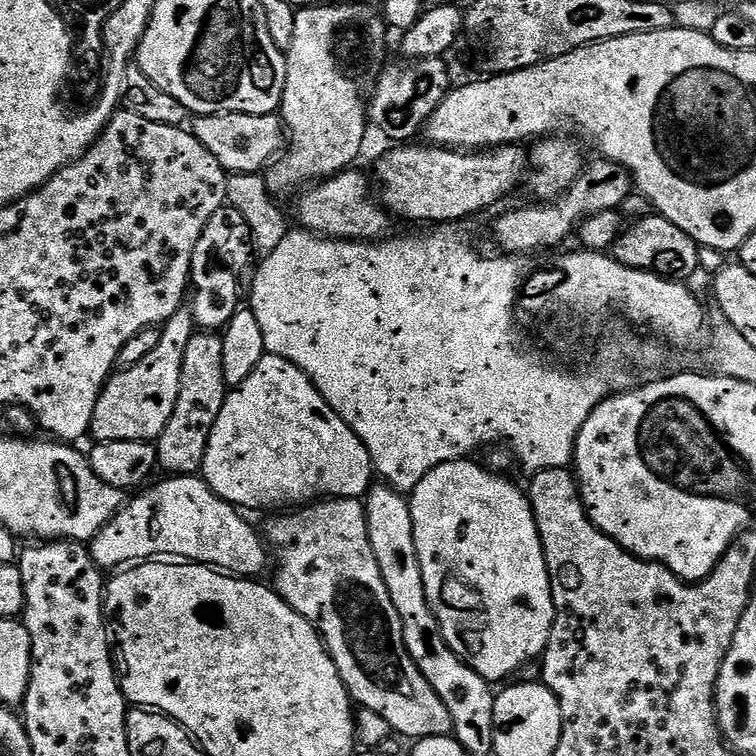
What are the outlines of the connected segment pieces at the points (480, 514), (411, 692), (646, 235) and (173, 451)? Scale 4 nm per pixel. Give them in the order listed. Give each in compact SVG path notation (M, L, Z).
M465 458L451 460L442 466L434 466L434 470L430 470L426 474L426 478L422 478L422 482L418 482L418 486L411 489L410 503L414 518L414 546L418 550L418 562L422 566L422 582L426 590L428 605L438 618L440 629L450 646L450 650L454 650L454 654L458 654L460 660L465 660L482 679L497 682L496 680L504 680L507 676L514 675L519 668L526 667L531 660L539 661L543 657L546 646L550 642L550 630L554 626L556 611L552 601L550 574L546 566L536 519L532 513L531 502L521 489L519 492L510 481L500 477L503 475L497 474L491 467L485 466L483 468L482 465L475 464L474 461L475 459Z
M324 498L297 507L287 514L273 516L276 517L262 528L262 532L274 557L275 591L320 633L353 701L360 708L369 708L374 710L374 714L382 714L393 733L401 737L412 736L413 741L418 741L453 735L450 710L446 710L442 698L434 694L434 686L426 682L406 650L398 610L394 610L394 602L390 602L386 582L382 582L382 570L378 570L378 562L374 562L374 550L370 550L370 534L363 503L360 500Z
M653 214L650 218L631 221L612 243L610 254L618 262L622 262L622 266L653 272L665 280L684 282L689 279L687 276L694 275L700 268L700 249L700 245L690 238L690 234L686 234L686 230L678 230L674 222L662 215Z
M197 330L192 333L190 342L186 342L178 402L174 406L174 414L170 414L170 422L166 422L166 430L162 430L160 439L155 441L156 459L159 467L165 468L165 473L187 476L201 471L206 446L210 442L210 430L214 430L214 422L218 422L218 414L222 414L226 395L222 374L223 341L219 331Z

